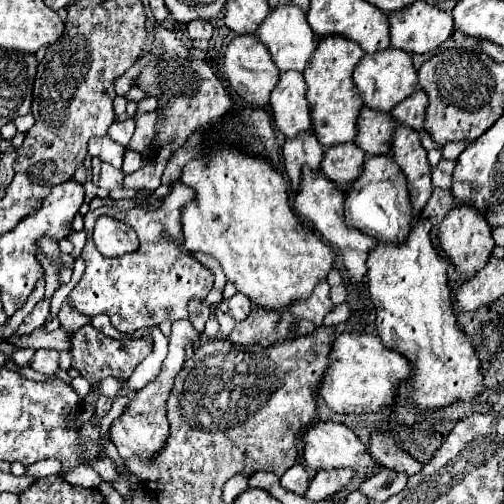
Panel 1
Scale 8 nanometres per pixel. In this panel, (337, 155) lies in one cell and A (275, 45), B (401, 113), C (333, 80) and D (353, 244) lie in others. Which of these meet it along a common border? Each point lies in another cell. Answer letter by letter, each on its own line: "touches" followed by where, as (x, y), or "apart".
A: apart
B: apart
C: touches (339, 143)
D: touches (331, 179)

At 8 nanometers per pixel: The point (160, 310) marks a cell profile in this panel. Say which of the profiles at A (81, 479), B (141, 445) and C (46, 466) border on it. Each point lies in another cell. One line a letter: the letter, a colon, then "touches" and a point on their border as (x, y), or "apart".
A: apart
B: touches (179, 319)
C: apart

